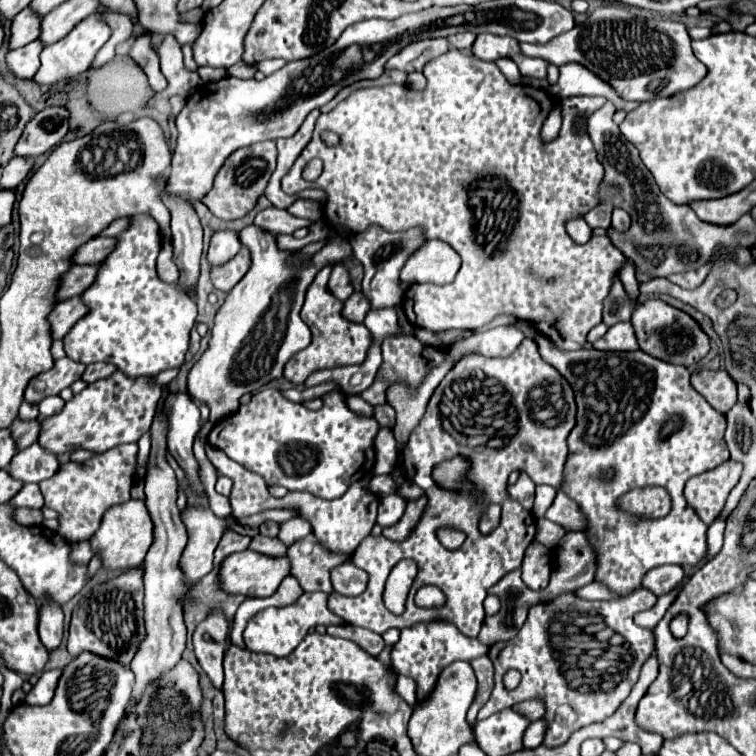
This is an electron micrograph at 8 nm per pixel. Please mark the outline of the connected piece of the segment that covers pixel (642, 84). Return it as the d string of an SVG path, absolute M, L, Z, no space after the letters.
M602 6L602 8L594 10L586 22L574 26L570 32L560 34L558 38L550 40L548 44L520 44L520 52L524 56L544 58L556 66L566 64L566 62L578 62L578 64L586 66L588 70L592 70L596 76L600 76L604 82L608 82L612 88L616 88L616 92L622 98L636 100L636 102L668 98L678 92L690 90L708 72L706 66L700 60L696 60L694 52L690 50L690 36L682 22L656 20L630 6Z

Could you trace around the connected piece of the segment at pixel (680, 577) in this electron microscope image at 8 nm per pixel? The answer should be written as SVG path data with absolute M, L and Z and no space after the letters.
M658 566L658 568L652 568L646 576L644 576L644 582L642 586L650 592L654 592L656 596L662 596L662 594L668 594L670 590L674 590L676 586L680 586L684 582L686 574L680 566Z

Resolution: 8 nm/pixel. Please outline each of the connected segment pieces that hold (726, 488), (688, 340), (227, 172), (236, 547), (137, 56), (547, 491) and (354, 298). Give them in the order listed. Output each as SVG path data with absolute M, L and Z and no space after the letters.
M726 460L718 468L692 477L686 484L686 502L706 526L712 524L716 516L722 512L730 490L736 486L740 478L740 472L742 464Z
M650 298L644 304L640 304L632 314L632 326L640 344L640 350L648 352L650 356L670 362L670 364L682 364L692 366L700 362L710 352L710 338L700 328L700 324L688 316L686 312L670 306L668 302L660 298Z
M258 142L240 148L238 152L230 154L226 164L222 164L214 178L214 188L202 198L202 202L212 210L214 216L222 220L242 218L256 206L274 170L276 170L276 142Z
M226 530L218 548L216 548L216 556L214 556L214 566L217 567L226 556L234 554L234 552L242 552L246 550L250 544L250 538L248 536L242 536L242 534L236 534L234 530Z
M146 34L146 36L138 36L130 48L130 58L146 72L148 80L150 80L150 86L154 92L162 92L166 88L166 78L160 70L160 58L158 58L158 52L156 48L152 46L152 36Z
M540 484L536 486L536 500L534 500L534 516L536 518L544 518L546 510L552 506L556 496L556 488L550 488L548 484Z
M354 292L346 302L344 302L344 310L342 310L342 316L350 322L358 322L362 324L362 320L366 318L366 312L368 312L370 304L368 300L362 296L362 292Z

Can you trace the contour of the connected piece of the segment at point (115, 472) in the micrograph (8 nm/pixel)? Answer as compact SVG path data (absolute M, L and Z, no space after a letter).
M137 443L122 444L110 452L96 454L82 464L64 464L52 478L40 482L46 506L58 512L58 534L66 542L88 540L98 530L108 504L122 504L130 500L134 466L138 464Z

